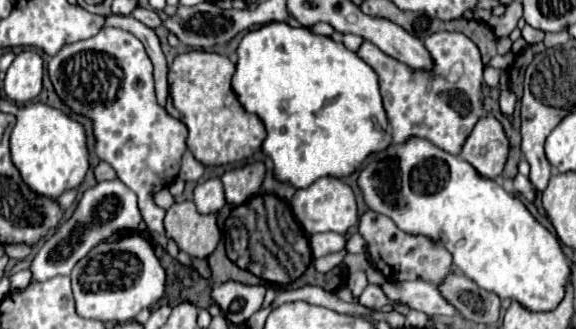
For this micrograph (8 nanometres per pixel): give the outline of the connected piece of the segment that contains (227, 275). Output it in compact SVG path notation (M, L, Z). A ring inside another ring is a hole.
M220 242L220 246L216 248L216 252L208 258L210 268L212 268L212 284L224 284L224 282L240 282L240 284L248 284L248 286L256 286L256 284L264 284L262 278L254 276L248 270L240 270L228 256L226 256L226 248Z

